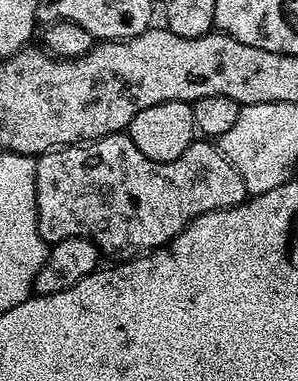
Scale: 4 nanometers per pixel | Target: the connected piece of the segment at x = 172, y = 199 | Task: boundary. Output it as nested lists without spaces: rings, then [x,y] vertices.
[[[117,132],[99,140],[44,153],[37,157],[34,177],[40,238],[44,238],[47,245],[64,238],[88,238],[97,246],[99,253],[118,256],[114,258],[133,258],[153,252],[155,248],[164,248],[172,238],[176,238],[176,234],[200,218],[200,214],[231,208],[248,199],[244,178],[240,178],[236,166],[224,158],[217,143],[206,138],[195,139],[180,158],[161,164],[152,162],[152,158],[144,158],[144,154],[136,150],[136,142],[132,142],[129,134]]]

